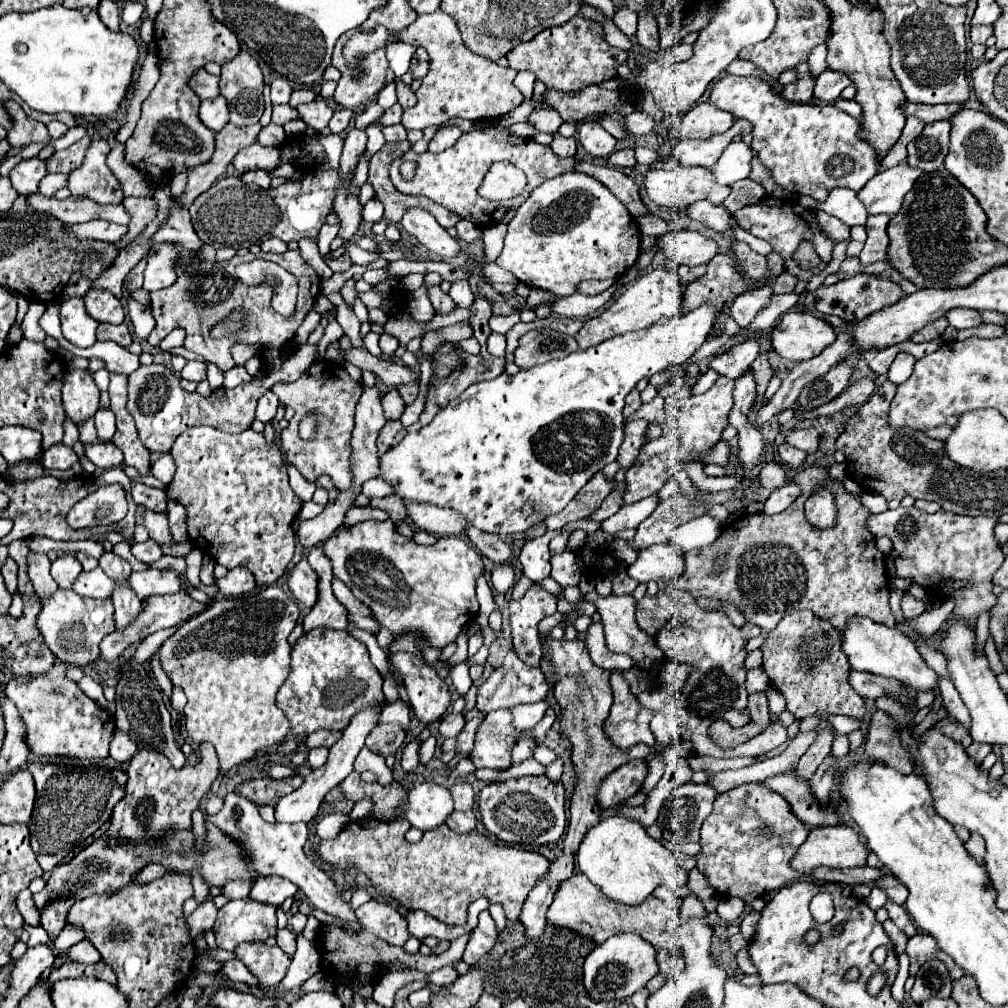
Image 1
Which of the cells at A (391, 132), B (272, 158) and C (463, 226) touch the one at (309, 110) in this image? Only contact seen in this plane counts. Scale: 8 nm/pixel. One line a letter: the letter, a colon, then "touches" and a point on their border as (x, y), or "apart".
A: apart
B: apart
C: apart

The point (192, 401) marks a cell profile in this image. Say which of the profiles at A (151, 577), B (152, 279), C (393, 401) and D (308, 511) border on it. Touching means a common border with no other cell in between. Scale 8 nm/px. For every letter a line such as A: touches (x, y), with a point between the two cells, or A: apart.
A: apart
B: apart
C: apart
D: apart

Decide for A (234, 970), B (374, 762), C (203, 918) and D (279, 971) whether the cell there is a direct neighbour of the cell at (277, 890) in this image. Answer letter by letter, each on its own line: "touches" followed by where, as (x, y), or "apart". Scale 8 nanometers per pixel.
A: apart
B: apart
C: apart
D: apart

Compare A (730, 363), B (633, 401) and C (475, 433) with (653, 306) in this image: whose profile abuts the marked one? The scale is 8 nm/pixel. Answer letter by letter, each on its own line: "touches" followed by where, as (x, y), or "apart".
A: apart
B: apart
C: touches (630, 332)

